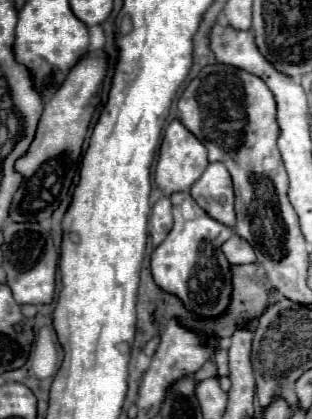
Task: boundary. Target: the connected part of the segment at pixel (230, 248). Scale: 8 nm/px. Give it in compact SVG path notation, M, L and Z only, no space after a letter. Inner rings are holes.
M233 234L225 244L223 244L223 252L229 260L229 264L251 264L255 262L255 254L253 248L249 246L249 242L245 242L245 238Z

